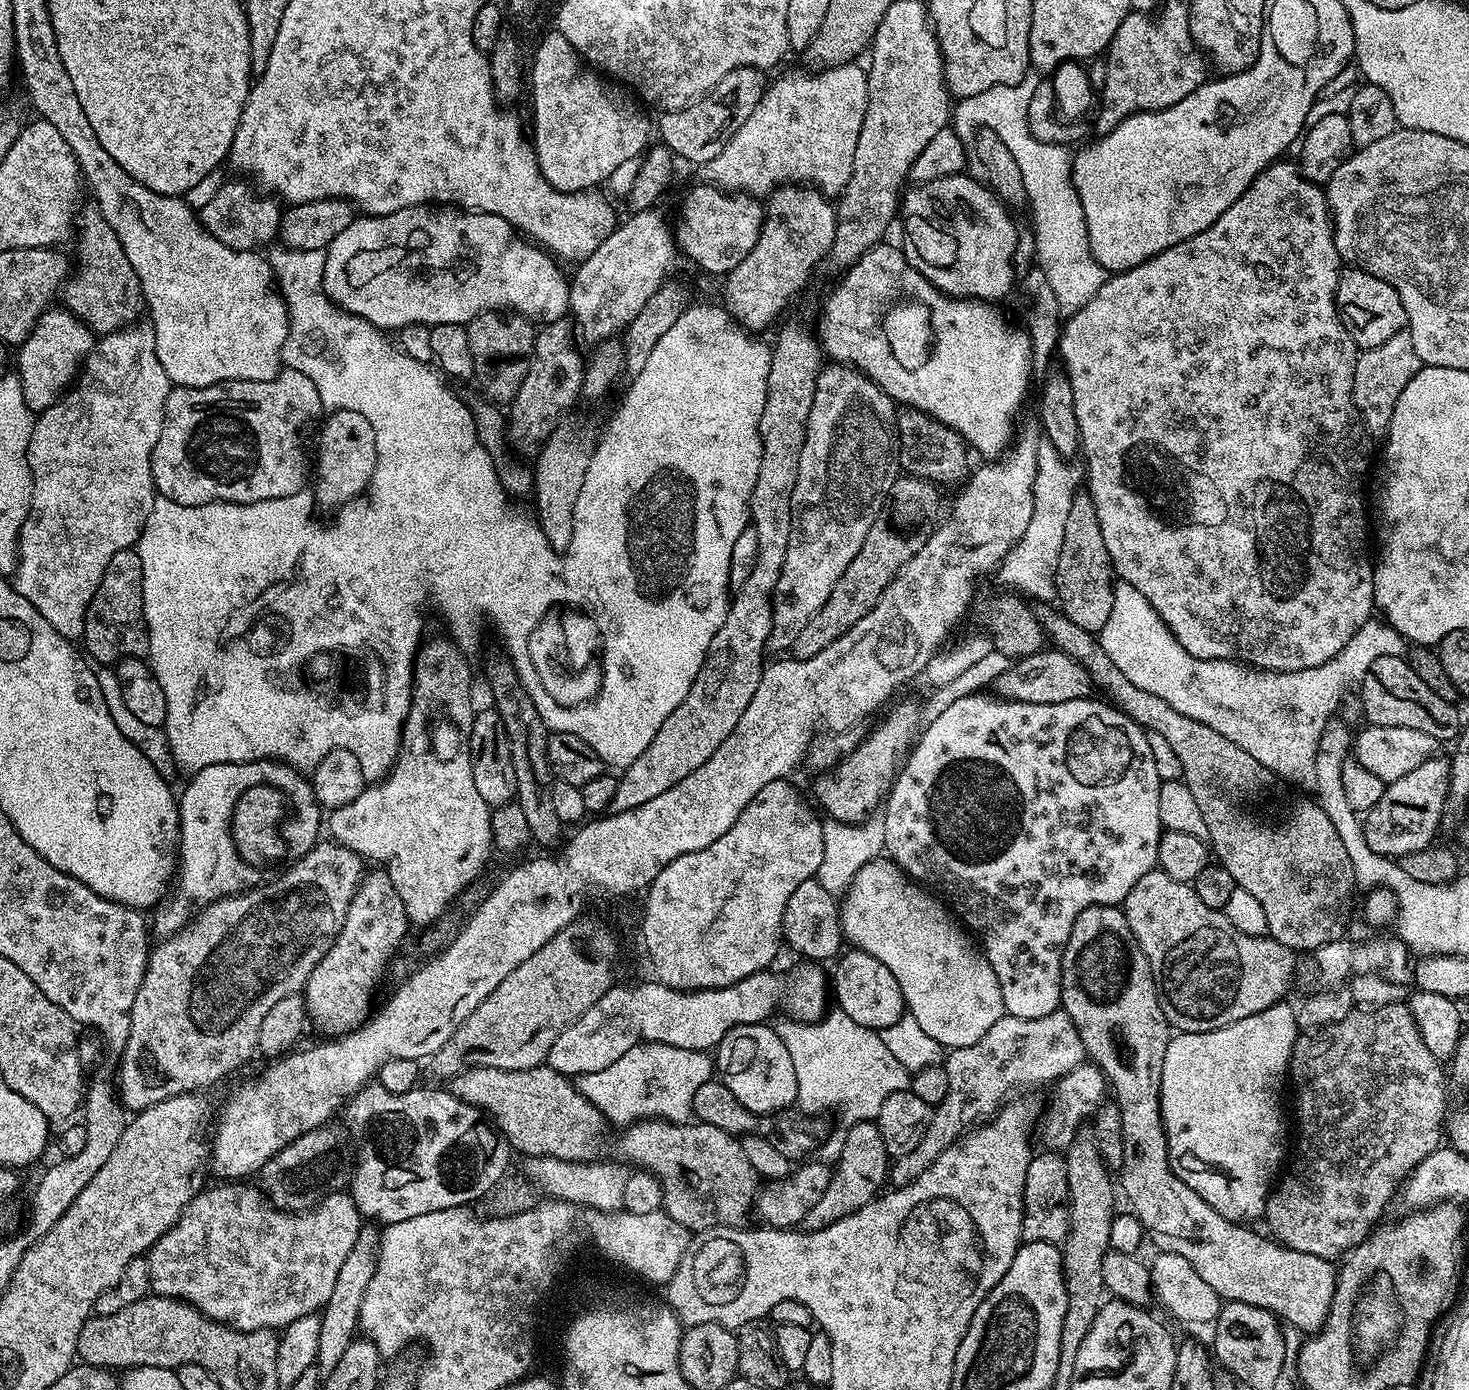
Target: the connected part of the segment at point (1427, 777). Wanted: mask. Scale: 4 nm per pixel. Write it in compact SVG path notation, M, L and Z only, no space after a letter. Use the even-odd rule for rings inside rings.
M1432 756L1422 766L1410 770L1410 774L1402 774L1402 778L1385 787L1382 798L1363 817L1370 849L1379 855L1399 858L1429 847L1435 841L1432 839L1440 828L1440 819L1446 816L1452 769L1451 763L1442 756Z

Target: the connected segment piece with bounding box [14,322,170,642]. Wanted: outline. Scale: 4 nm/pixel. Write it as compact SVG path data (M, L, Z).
M144 322L139 326L129 326L120 329L119 332L111 332L109 336L99 337L93 343L92 352L84 360L82 371L75 383L71 385L70 391L61 396L45 412L35 417L28 447L28 465L32 467L32 508L28 511L28 516L24 519L24 525L20 531L14 583L18 594L22 594L26 602L34 605L38 614L42 614L42 618L46 618L46 622L50 622L50 626L54 626L54 630L58 630L58 634L62 634L67 640L76 642L83 637L90 598L94 598L102 582L102 574L106 574L106 566L110 566L110 558L114 558L118 550L132 548L140 539L141 530L146 528L146 518L150 518L150 510L158 499L158 493L152 483L152 451L158 442L158 434L162 434L164 407L169 391L168 375L166 370L162 370L162 362L158 362L154 330L151 323Z

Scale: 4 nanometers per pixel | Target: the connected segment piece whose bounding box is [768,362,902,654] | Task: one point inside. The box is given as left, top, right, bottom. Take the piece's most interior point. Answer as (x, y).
(851, 458)

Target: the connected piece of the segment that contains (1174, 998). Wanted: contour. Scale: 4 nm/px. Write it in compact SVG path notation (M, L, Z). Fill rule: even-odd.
M1159 870L1142 874L1142 878L1134 882L1134 890L1126 894L1122 911L1134 938L1138 938L1138 946L1142 946L1142 954L1146 954L1146 962L1150 962L1162 1014L1166 1014L1169 1025L1177 1033L1209 1032L1230 1026L1272 1004L1281 1003L1292 988L1297 953L1269 935L1242 934L1221 909L1206 906L1192 884L1178 882L1170 878L1170 874Z

